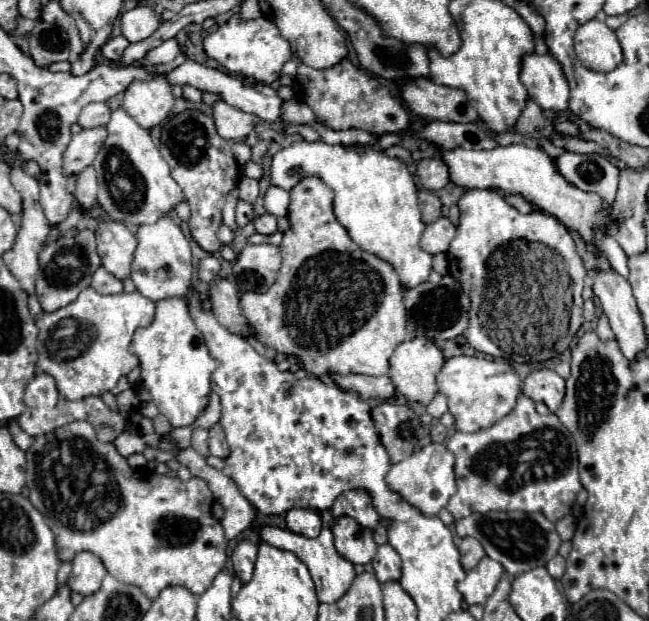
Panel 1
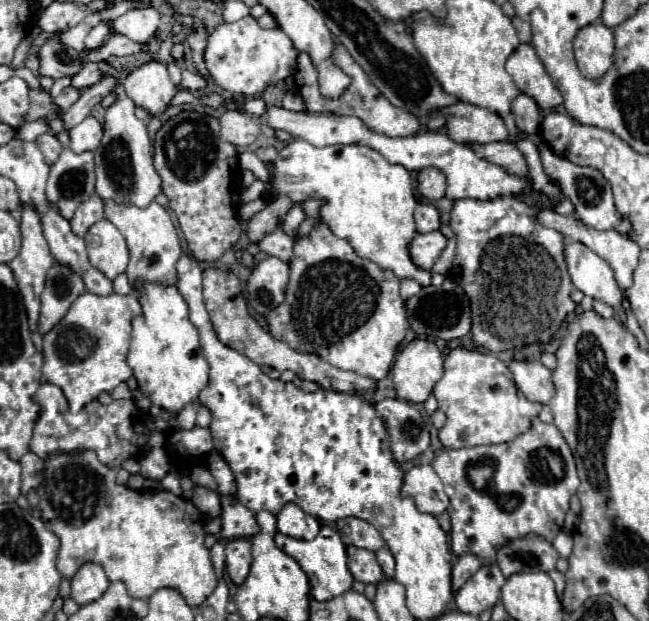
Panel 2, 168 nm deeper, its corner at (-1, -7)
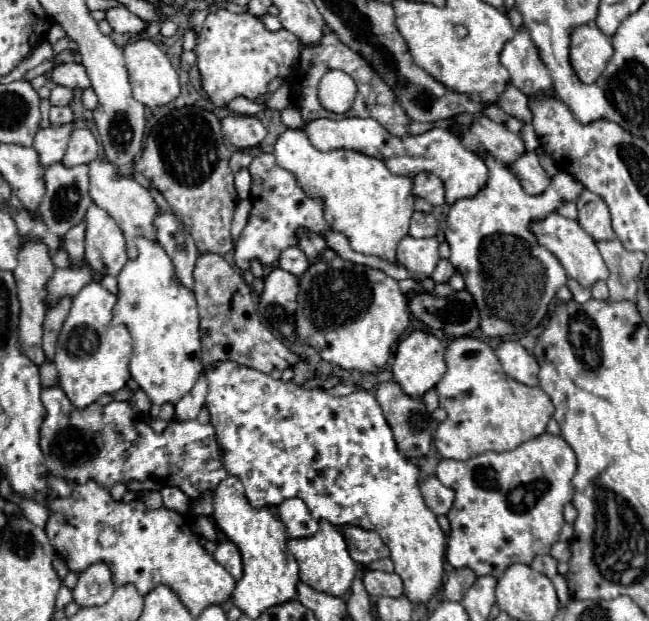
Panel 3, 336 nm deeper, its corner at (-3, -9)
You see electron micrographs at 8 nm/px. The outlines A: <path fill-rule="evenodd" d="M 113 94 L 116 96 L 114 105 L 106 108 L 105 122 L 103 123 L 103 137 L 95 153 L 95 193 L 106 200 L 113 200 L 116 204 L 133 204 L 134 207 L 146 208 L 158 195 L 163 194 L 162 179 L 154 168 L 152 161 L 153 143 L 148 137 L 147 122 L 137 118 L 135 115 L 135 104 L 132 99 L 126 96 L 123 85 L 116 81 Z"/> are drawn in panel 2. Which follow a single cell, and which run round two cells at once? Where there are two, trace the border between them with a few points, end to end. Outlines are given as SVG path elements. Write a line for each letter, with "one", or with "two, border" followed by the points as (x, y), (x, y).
A: one

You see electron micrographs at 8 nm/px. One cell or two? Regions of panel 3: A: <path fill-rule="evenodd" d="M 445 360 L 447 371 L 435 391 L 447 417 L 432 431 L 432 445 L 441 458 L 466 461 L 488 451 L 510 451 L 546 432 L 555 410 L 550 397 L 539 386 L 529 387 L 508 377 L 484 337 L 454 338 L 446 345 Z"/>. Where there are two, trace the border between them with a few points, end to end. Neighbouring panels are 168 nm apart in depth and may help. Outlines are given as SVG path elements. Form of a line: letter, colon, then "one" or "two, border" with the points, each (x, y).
A: one

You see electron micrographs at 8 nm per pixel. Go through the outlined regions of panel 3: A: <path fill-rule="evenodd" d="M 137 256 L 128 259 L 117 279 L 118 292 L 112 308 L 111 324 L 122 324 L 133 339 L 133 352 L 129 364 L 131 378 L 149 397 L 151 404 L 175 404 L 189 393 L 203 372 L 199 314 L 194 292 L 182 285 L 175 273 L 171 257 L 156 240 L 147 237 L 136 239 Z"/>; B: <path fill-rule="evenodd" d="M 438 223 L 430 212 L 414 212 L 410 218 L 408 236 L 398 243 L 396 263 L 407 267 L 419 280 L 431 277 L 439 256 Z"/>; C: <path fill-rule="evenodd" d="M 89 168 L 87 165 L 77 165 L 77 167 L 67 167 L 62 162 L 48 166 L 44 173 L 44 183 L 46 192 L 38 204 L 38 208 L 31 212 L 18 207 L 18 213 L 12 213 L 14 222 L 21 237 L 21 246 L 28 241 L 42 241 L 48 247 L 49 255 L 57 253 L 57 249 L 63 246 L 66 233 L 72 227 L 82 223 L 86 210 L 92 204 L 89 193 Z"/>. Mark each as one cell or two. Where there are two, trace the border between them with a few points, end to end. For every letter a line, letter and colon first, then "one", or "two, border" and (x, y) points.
A: one
B: two, border (408, 235), (415, 237), (436, 236)
C: one

